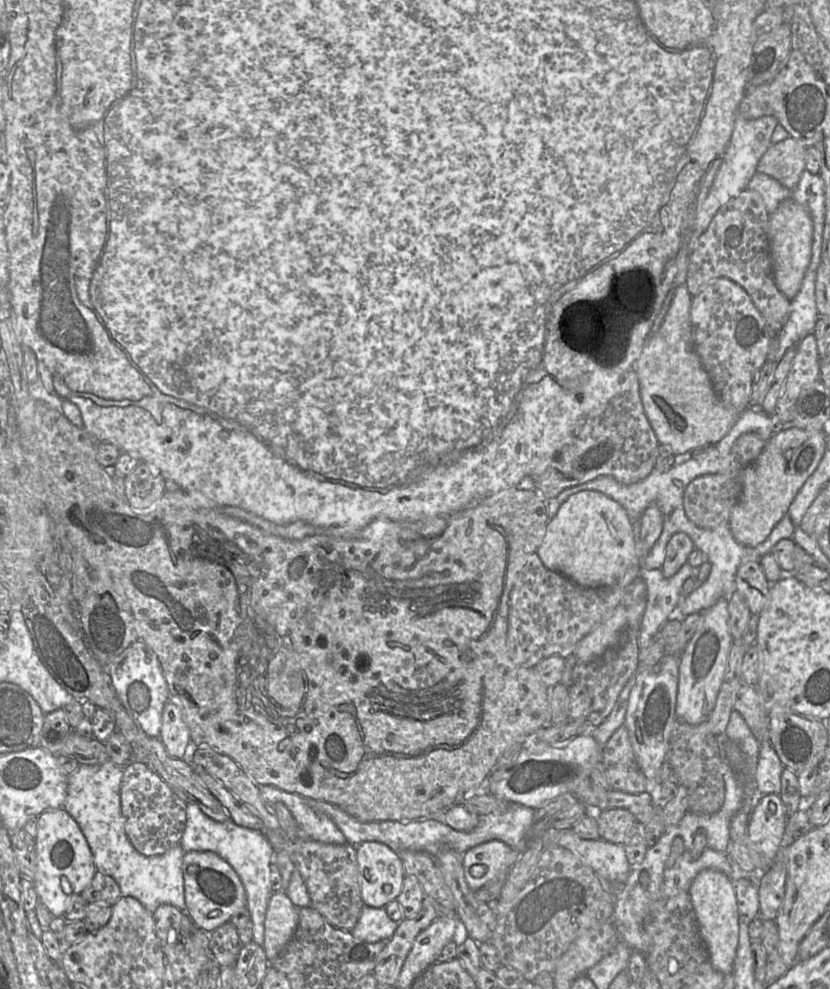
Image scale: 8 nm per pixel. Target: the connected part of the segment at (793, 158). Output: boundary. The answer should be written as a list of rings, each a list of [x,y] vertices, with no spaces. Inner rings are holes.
[[[788,137],[770,145],[757,165],[757,172],[779,181],[789,190],[794,190],[806,170],[806,147],[797,139]]]

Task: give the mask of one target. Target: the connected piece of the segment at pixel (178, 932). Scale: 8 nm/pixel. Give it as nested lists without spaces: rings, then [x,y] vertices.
[[[169,904],[159,905],[152,915],[161,944],[179,939],[179,936],[188,938],[195,927],[186,912]]]

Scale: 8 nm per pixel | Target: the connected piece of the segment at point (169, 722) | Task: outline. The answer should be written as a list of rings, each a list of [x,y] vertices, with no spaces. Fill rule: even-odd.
[[[170,699],[163,709],[159,738],[171,757],[180,759],[184,756],[190,732],[181,709]]]

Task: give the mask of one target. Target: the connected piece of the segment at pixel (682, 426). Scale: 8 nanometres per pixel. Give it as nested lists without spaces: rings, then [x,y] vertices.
[[[686,284],[676,288],[663,323],[655,334],[649,332],[634,367],[646,417],[658,442],[671,450],[676,463],[690,459],[692,450],[718,443],[740,415],[720,399],[694,349],[690,317],[692,297]]]

